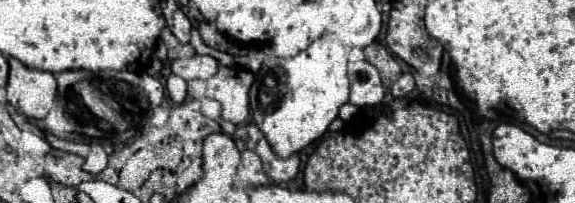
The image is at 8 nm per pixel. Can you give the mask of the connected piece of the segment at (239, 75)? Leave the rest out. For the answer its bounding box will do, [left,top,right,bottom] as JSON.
[206,66,252,124]

